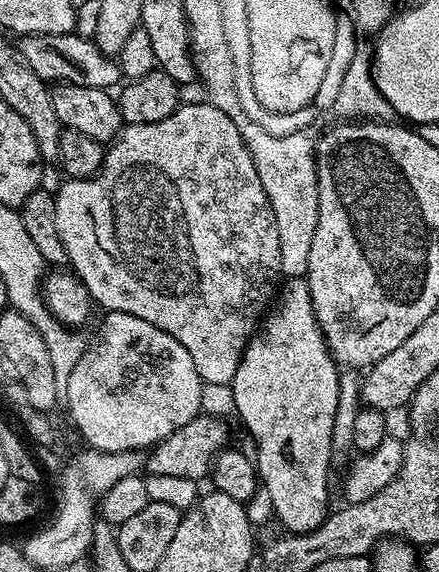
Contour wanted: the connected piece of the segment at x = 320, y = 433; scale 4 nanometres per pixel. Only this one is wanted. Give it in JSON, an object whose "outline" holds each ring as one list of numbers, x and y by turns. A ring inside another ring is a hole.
{"outline":[[285,278,279,284,274,302,244,346,231,386,235,414,256,442,254,462,262,487,269,491,273,513,285,532,301,535,318,529,330,514,328,507,328,466,332,463,332,434,340,411,340,374,316,320,307,278]]}

